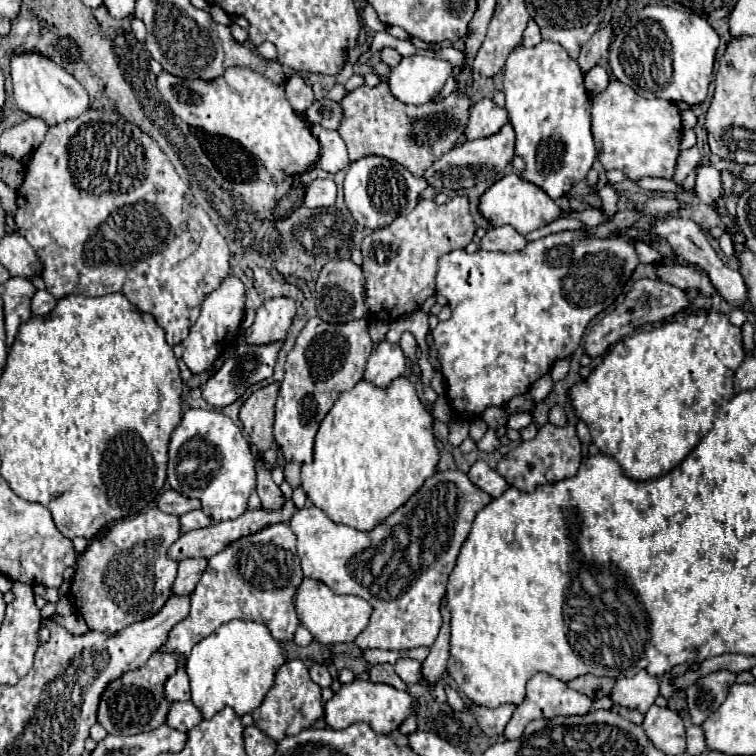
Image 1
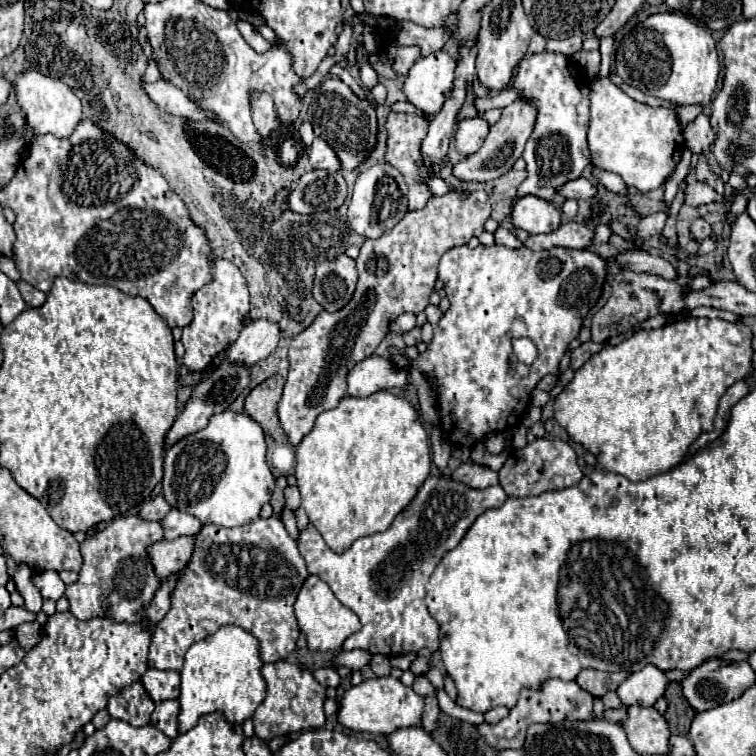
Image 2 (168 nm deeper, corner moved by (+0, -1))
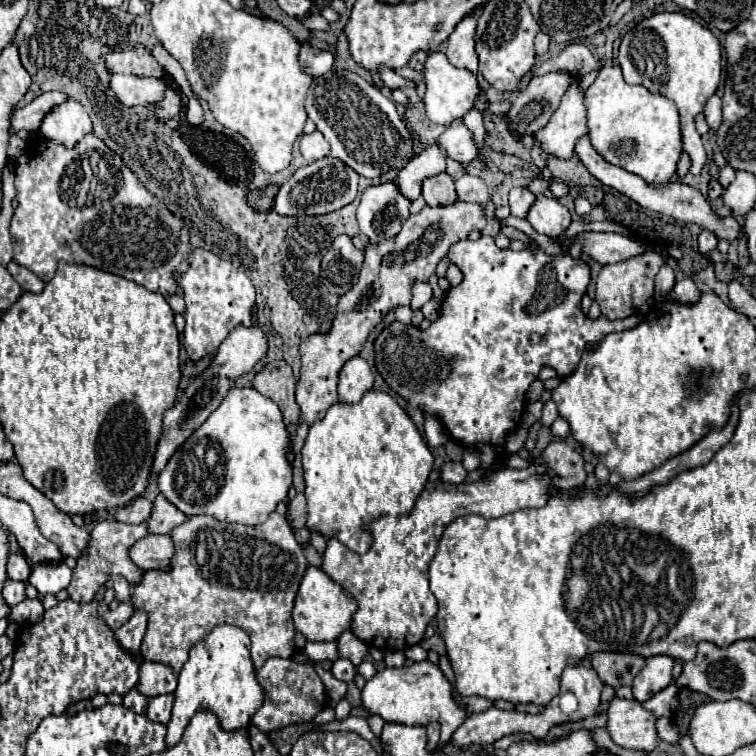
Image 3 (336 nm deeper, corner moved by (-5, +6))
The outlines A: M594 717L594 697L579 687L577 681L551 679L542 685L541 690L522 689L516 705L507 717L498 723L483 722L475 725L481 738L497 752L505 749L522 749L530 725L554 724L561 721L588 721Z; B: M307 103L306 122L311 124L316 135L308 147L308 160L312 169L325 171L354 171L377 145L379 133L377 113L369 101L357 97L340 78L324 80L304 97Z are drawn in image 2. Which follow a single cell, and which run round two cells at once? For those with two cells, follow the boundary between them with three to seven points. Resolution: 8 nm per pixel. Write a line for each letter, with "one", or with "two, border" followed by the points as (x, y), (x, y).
A: one
B: two, border (316, 137), (318, 136), (335, 153), (340, 169)

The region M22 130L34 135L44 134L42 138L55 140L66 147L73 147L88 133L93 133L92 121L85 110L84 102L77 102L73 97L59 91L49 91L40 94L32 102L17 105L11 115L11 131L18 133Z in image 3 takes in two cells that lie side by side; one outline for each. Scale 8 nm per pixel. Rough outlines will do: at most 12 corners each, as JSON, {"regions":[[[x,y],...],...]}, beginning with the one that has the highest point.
{"regions":[[[49,91],[17,105],[11,131],[38,133],[44,116],[66,93]],[[67,97],[40,125],[42,138],[73,147],[92,121],[84,102]]]}

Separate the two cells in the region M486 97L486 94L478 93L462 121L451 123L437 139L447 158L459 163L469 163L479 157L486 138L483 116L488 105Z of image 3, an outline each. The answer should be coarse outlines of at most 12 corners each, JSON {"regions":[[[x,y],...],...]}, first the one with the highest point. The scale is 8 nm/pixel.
{"regions":[[[478,93],[462,119],[473,131],[478,151],[486,138],[486,94]],[[462,121],[437,139],[447,158],[469,163],[479,157],[474,133]]]}

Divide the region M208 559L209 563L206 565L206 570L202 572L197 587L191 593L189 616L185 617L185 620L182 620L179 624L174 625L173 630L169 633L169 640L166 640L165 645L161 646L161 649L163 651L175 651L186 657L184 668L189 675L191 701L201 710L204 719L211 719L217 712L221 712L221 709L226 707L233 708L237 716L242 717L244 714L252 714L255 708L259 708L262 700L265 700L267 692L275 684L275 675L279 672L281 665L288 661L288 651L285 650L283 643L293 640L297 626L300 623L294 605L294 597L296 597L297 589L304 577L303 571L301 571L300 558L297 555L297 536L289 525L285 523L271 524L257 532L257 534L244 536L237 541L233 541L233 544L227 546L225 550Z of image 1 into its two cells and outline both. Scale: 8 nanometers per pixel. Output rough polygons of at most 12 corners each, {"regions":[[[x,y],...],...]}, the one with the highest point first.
{"regions":[[[285,523],[208,558],[163,651],[188,657],[233,620],[279,642],[300,623]],[[222,624],[186,657],[204,719],[252,714],[287,652],[265,624]]]}

